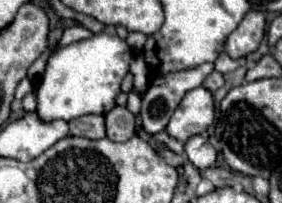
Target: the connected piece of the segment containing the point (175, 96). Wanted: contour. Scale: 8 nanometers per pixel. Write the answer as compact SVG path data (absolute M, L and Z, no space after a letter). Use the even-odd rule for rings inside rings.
M208 62L204 66L168 72L164 76L156 76L150 84L150 88L142 96L142 128L148 134L158 134L166 128L170 116L174 114L176 106L180 104L182 96L198 88L204 78L214 70L214 66ZM208 66L208 70L206 70Z

